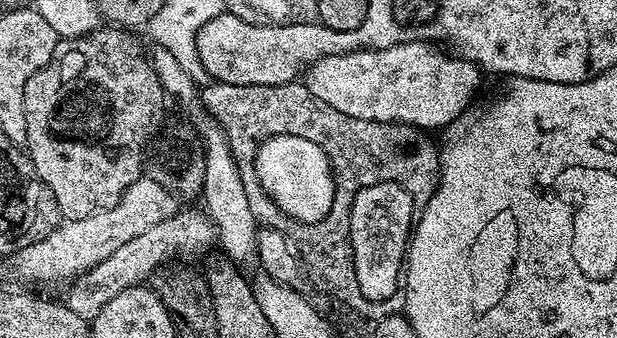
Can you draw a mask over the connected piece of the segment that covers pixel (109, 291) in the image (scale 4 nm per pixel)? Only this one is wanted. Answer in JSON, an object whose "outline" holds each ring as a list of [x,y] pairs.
{"outline":[[[179,210],[175,215],[167,217],[159,226],[151,226],[147,234],[139,234],[139,238],[131,238],[127,246],[119,246],[111,258],[103,258],[91,270],[87,270],[82,276],[68,285],[69,297],[67,303],[75,314],[79,314],[83,319],[92,321],[93,317],[119,294],[128,288],[136,288],[144,285],[145,280],[160,264],[165,264],[168,260],[173,260],[176,256],[201,256],[215,244],[215,229],[213,221],[209,219],[204,211],[185,212]]]}

